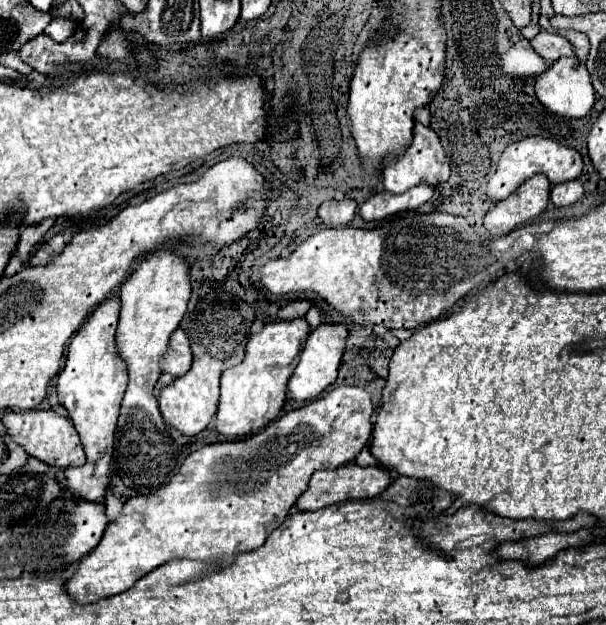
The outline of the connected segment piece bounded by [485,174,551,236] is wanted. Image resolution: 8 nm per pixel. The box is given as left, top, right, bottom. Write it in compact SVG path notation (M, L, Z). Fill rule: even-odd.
M535 174L521 184L519 192L513 192L489 208L485 214L485 228L495 236L503 236L519 224L537 218L547 208L549 190L549 180L543 174Z

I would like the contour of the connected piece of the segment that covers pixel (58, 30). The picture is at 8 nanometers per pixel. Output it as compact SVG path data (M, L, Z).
M53 18L49 22L49 26L45 28L45 34L51 36L53 40L57 40L57 42L67 40L73 32L75 32L75 22L67 20L67 18Z

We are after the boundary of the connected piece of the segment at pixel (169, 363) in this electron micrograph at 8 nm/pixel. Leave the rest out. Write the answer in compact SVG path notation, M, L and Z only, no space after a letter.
M177 328L171 334L167 356L163 356L163 372L169 372L175 378L183 376L191 368L191 360L193 356L191 356L189 338L181 328Z

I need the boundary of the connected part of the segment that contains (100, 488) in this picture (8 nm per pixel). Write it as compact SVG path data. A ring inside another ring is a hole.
M113 294L99 304L95 312L91 312L87 324L83 324L83 328L79 328L73 336L67 348L65 368L57 378L59 404L67 408L86 454L85 466L65 470L65 478L69 482L67 490L89 502L103 502L109 484L109 462L113 456L119 406L127 388L127 368L123 368L123 360L119 360L119 352L115 348L119 308L119 296Z

